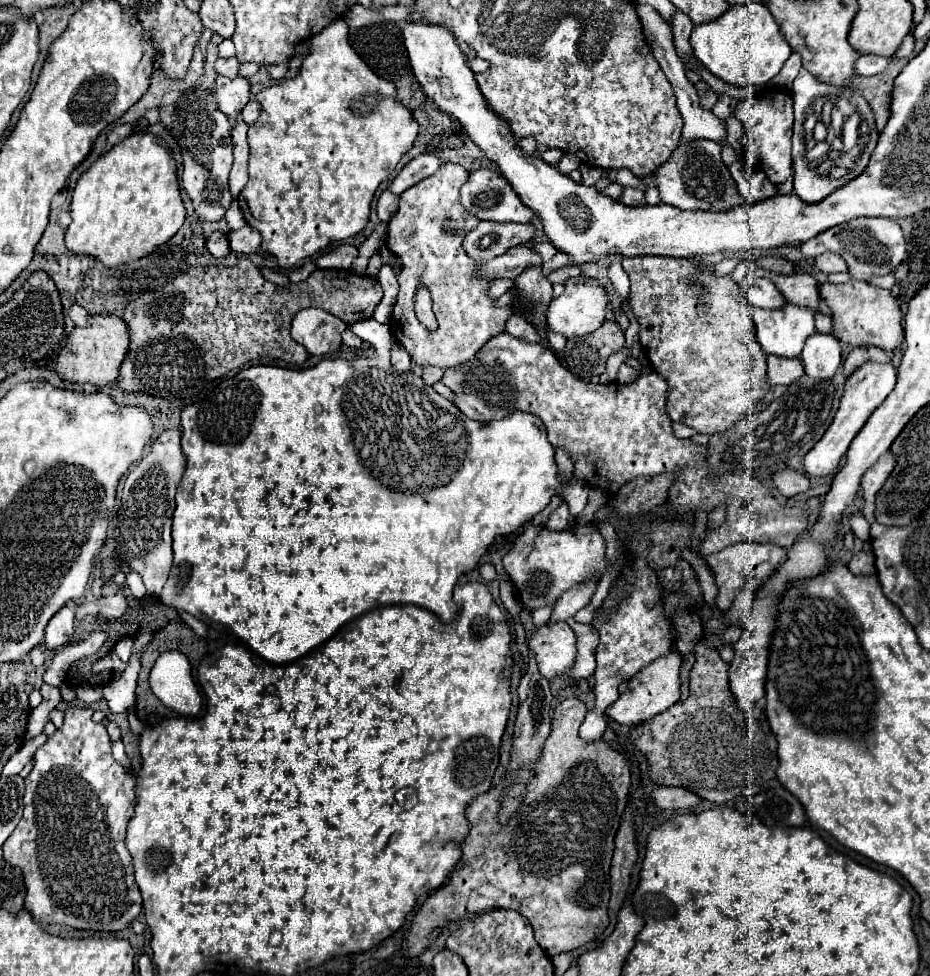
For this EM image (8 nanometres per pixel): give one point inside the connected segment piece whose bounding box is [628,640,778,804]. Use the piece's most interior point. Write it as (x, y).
(703, 744)

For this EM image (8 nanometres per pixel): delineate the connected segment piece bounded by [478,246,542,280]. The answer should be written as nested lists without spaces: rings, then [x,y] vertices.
[[[526,246],[510,248],[510,252],[504,252],[502,256],[478,264],[478,276],[486,276],[488,280],[494,278],[510,278],[514,280],[518,274],[522,274],[524,266],[528,264],[540,264],[542,258]]]

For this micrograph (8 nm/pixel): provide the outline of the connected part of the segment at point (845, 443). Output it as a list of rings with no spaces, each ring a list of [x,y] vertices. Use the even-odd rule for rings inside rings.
[[[868,362],[862,368],[858,368],[844,384],[844,396],[840,400],[840,408],[830,424],[830,428],[826,430],[826,434],[822,436],[822,440],[806,454],[804,458],[804,470],[810,476],[826,476],[832,470],[838,468],[842,456],[846,454],[850,442],[854,440],[854,436],[862,430],[862,426],[866,424],[866,420],[870,418],[870,414],[886,400],[886,396],[892,392],[896,384],[896,370],[892,364],[876,364],[876,362]]]

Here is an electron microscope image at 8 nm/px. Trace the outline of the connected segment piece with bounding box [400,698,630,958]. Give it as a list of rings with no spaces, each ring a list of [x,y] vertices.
[[[566,698],[564,702],[560,702],[556,708],[554,708],[554,716],[552,716],[552,730],[550,730],[550,736],[546,738],[546,744],[542,746],[542,760],[538,762],[538,768],[534,768],[534,780],[530,780],[530,788],[526,788],[526,796],[522,796],[522,804],[518,806],[518,812],[514,816],[510,816],[510,820],[502,826],[498,824],[498,808],[500,808],[500,802],[502,802],[502,792],[506,788],[506,776],[500,780],[498,786],[492,786],[488,792],[482,792],[478,796],[474,796],[472,804],[466,806],[466,816],[468,816],[468,824],[470,824],[470,832],[466,836],[466,840],[462,842],[462,858],[458,860],[458,864],[454,866],[452,870],[452,876],[440,886],[436,888],[426,900],[424,904],[416,910],[414,914],[414,920],[412,920],[412,926],[408,928],[404,940],[400,942],[400,948],[404,950],[404,956],[408,958],[414,958],[414,956],[420,956],[424,954],[430,944],[438,938],[438,934],[442,930],[448,928],[450,922],[456,922],[458,918],[470,914],[470,912],[484,912],[488,908],[512,908],[516,912],[520,912],[522,916],[528,918],[528,922],[532,924],[534,928],[534,938],[538,940],[540,948],[548,954],[548,956],[556,956],[556,954],[562,954],[562,952],[572,952],[572,950],[578,950],[582,948],[584,944],[596,940],[608,926],[608,900],[610,900],[610,862],[612,862],[612,854],[614,854],[614,836],[618,832],[618,826],[620,826],[620,820],[622,820],[622,812],[626,808],[626,798],[628,798],[628,788],[630,788],[630,762],[624,754],[618,754],[616,750],[612,750],[608,744],[604,744],[602,740],[598,742],[592,742],[592,744],[586,744],[580,740],[578,736],[578,728],[582,724],[586,716],[586,706],[582,700],[578,698]]]

